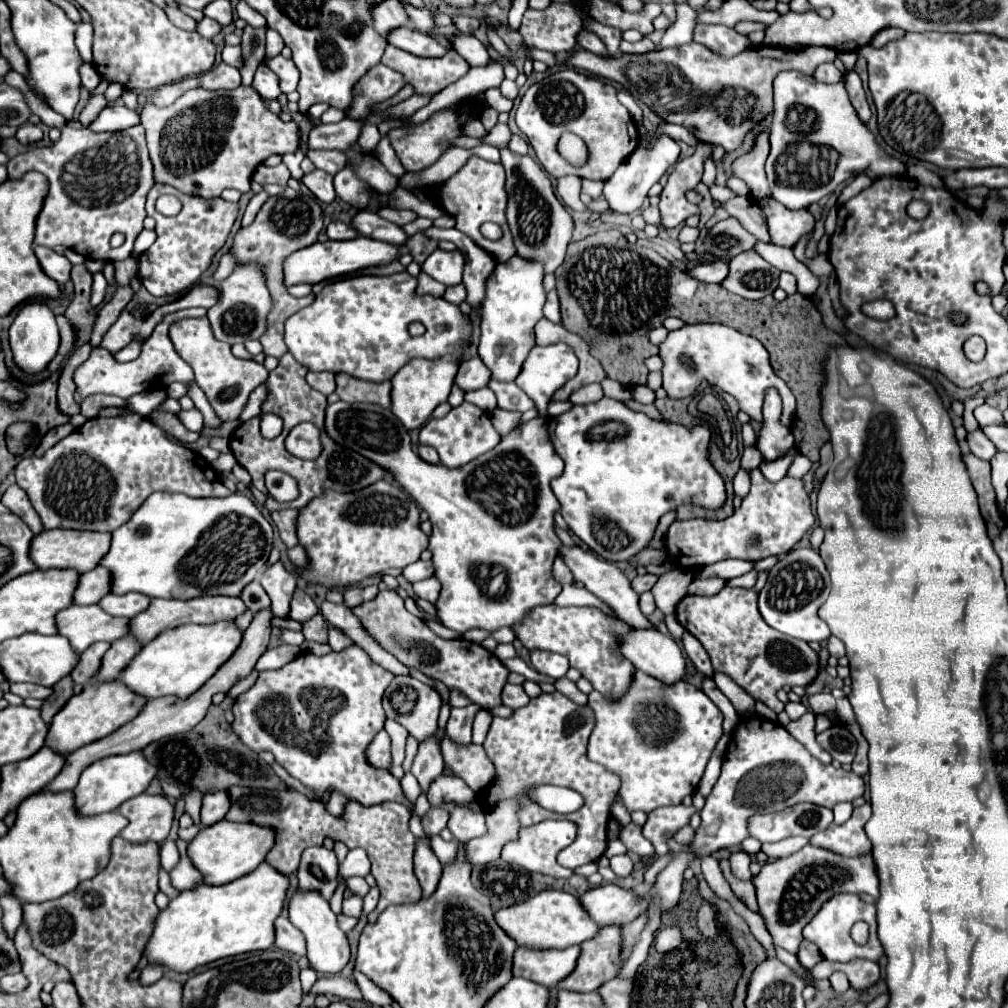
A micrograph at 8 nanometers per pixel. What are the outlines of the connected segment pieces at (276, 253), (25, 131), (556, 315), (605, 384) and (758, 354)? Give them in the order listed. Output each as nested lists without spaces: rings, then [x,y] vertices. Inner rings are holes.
[[[287,187],[281,197],[271,197],[261,207],[255,221],[249,227],[239,229],[237,235],[235,235],[235,243],[233,243],[231,251],[235,253],[237,261],[239,263],[261,261],[267,267],[267,285],[269,285],[271,297],[275,299],[275,307],[271,311],[271,315],[269,315],[269,327],[267,327],[265,335],[259,341],[263,345],[263,351],[267,355],[277,357],[277,359],[287,353],[287,345],[283,341],[283,323],[285,323],[285,319],[291,313],[297,313],[299,309],[307,307],[315,299],[313,293],[307,295],[307,297],[301,297],[301,299],[289,295],[289,291],[285,287],[285,279],[283,279],[283,261],[285,261],[287,255],[313,245],[317,241],[317,235],[319,235],[321,227],[323,227],[323,211],[319,209],[317,201],[301,197],[299,193],[295,193],[295,191],[291,191]]]
[[[25,125],[25,127],[21,127],[19,131],[17,131],[17,139],[21,141],[21,143],[25,143],[25,145],[29,145],[29,143],[35,143],[35,141],[39,141],[41,137],[43,137],[43,131],[39,129],[39,127],[35,127],[35,129],[31,129],[33,125]]]
[[[555,289],[547,293],[547,303],[543,313],[545,313],[545,319],[549,319],[551,323],[561,323],[561,307],[559,307],[559,297]]]
[[[605,377],[601,381],[601,387],[603,387],[603,393],[607,397],[611,397],[611,399],[617,399],[617,401],[629,401],[629,399],[633,399],[631,391],[627,387],[623,387],[621,383],[617,383],[617,381],[609,379],[609,377]]]
[[[699,323],[699,325],[683,325],[677,331],[671,331],[667,339],[659,345],[659,355],[665,361],[663,367],[663,387],[667,389],[669,397],[683,399],[693,393],[703,383],[717,387],[729,395],[733,395],[739,403],[739,409],[745,411],[753,421],[761,423],[761,407],[765,399],[765,391],[775,387],[783,399],[783,425],[791,425],[795,413],[795,397],[787,383],[775,375],[767,349],[755,339],[719,323]]]

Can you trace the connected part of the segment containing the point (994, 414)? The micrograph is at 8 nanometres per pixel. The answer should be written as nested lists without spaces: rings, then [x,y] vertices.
[[[987,403],[979,405],[979,407],[973,411],[973,415],[975,415],[979,427],[991,425],[991,423],[997,423],[997,425],[999,425],[999,423],[1005,423],[1003,417],[1001,417],[1001,411],[995,409],[995,407],[991,407],[991,405],[987,405]]]

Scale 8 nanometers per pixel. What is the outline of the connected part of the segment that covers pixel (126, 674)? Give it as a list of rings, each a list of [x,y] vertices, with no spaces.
[[[233,619],[211,623],[207,627],[191,623],[187,627],[175,627],[175,631],[163,631],[163,635],[155,637],[151,643],[147,643],[147,647],[143,647],[143,651],[131,661],[119,679],[147,699],[165,695],[177,695],[181,699],[189,697],[235,653],[241,637],[243,633]]]

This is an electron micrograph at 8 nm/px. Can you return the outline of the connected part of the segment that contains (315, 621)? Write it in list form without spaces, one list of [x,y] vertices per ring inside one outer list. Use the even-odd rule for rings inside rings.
[[[317,613],[313,619],[303,623],[303,635],[307,641],[317,641],[317,643],[327,643],[327,623],[321,613]]]

